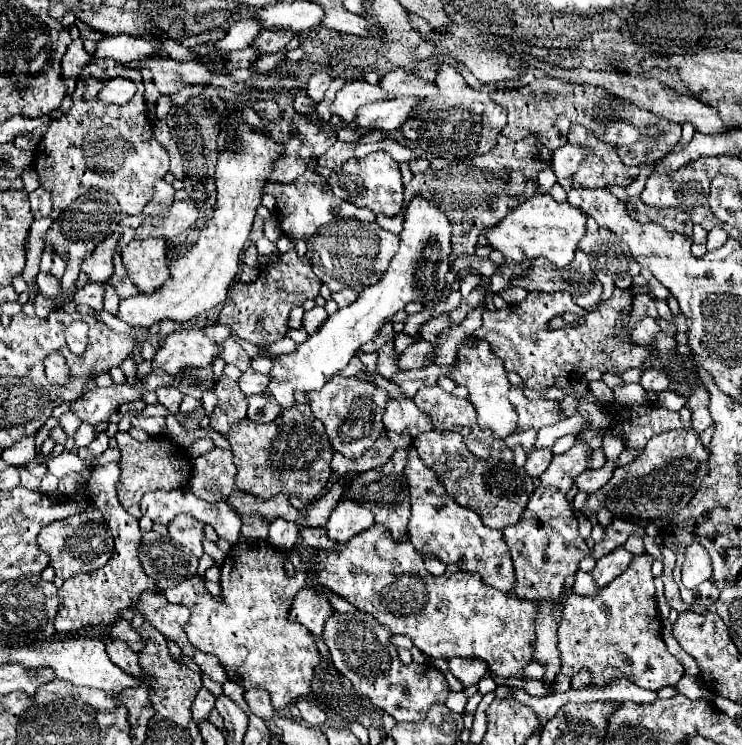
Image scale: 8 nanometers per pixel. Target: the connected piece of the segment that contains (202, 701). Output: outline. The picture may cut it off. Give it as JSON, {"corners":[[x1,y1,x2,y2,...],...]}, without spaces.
{"corners":[[200,688,200,692,196,694,196,700,192,704,192,718,194,722,200,726,204,720,208,720,208,714,210,710,214,708,214,696,206,690,206,688]]}

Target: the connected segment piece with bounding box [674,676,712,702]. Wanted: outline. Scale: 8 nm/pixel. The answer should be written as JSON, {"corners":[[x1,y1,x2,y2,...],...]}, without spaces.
{"corners":[[682,676,680,678,680,682,674,686,680,694,684,694,686,698,690,698,690,700,698,700,698,698,706,698,708,702,710,702,710,698,712,698,712,694,710,694,710,690,706,690,706,686,700,682,696,682,694,678,690,678,690,676]]}

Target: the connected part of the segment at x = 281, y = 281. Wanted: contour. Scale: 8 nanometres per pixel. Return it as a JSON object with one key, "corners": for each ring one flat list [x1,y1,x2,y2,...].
{"corners":[[288,250,280,256,278,262,262,266,254,282,234,282,228,298,218,316,220,324,226,324,234,336,252,342,256,346,268,346,286,338,288,334,288,314,294,306,302,306,304,300,316,298,320,294,320,278,312,272,312,266,306,258,296,256,294,250]]}

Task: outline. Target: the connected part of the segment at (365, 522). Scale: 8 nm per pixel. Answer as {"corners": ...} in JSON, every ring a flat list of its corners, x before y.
{"corners":[[342,498,342,502,338,502,334,508,330,522,326,524,326,532,332,540,348,542,348,538,368,530,372,524,374,514,368,508,364,508,360,502,354,502,354,498]]}

